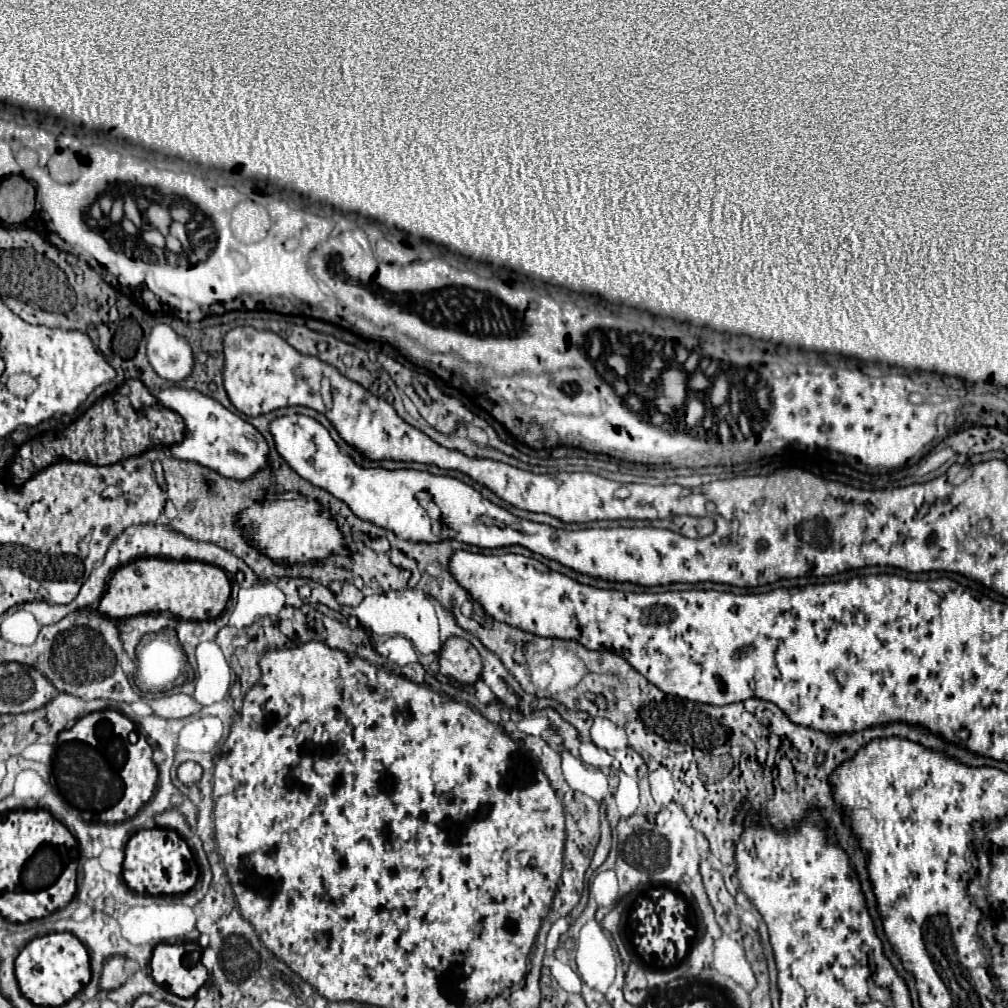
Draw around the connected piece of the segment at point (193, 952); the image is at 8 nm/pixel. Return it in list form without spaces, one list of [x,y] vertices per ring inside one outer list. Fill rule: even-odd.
[[[162,943],[154,949],[150,965],[154,981],[178,997],[194,997],[208,979],[198,943]]]

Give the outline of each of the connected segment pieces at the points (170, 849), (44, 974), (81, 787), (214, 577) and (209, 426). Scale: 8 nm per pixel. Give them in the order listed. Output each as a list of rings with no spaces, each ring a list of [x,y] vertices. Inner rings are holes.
[[[142,829],[126,845],[126,859],[122,865],[128,887],[136,893],[148,895],[180,895],[194,887],[198,879],[198,865],[186,841],[172,829]]]
[[[50,933],[32,939],[16,959],[16,977],[20,991],[34,1005],[58,1007],[68,1003],[90,983],[90,957],[86,947],[72,933]]]
[[[104,709],[88,713],[68,731],[62,731],[56,741],[54,781],[58,793],[76,807],[84,821],[92,823],[122,823],[132,819],[138,809],[154,795],[158,767],[152,761],[152,747],[138,733],[132,743],[130,733],[138,727],[120,711]]]
[[[136,559],[114,573],[106,593],[98,603],[98,611],[110,619],[124,619],[140,613],[170,611],[180,619],[216,619],[228,603],[230,581],[216,565],[200,561],[170,561],[170,559]]]
[[[178,387],[154,391],[154,395],[162,401],[162,405],[180,413],[186,423],[186,437],[182,443],[172,445],[172,457],[198,461],[200,465],[206,465],[208,469],[214,469],[216,473],[238,481],[250,479],[268,465],[270,449],[262,433],[252,423],[244,421],[240,415],[228,411],[216,399],[198,391],[188,391]]]

